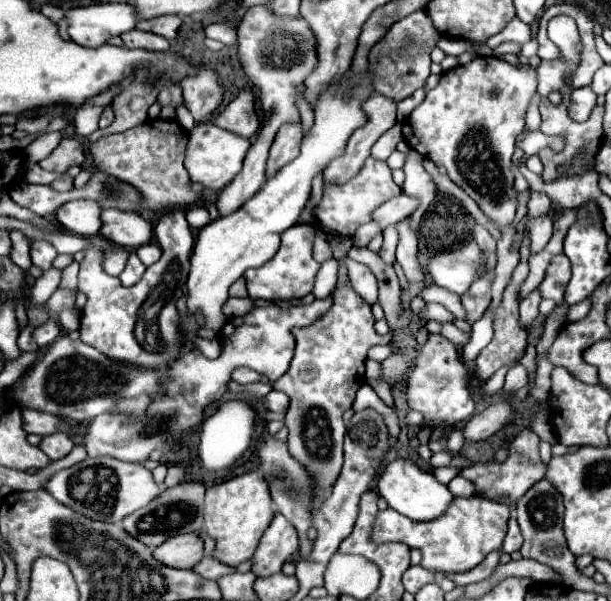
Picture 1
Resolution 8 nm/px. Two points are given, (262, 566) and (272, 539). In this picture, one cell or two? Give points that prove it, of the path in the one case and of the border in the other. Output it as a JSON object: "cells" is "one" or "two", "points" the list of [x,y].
{"cells":"one","points":[[270,547]]}

